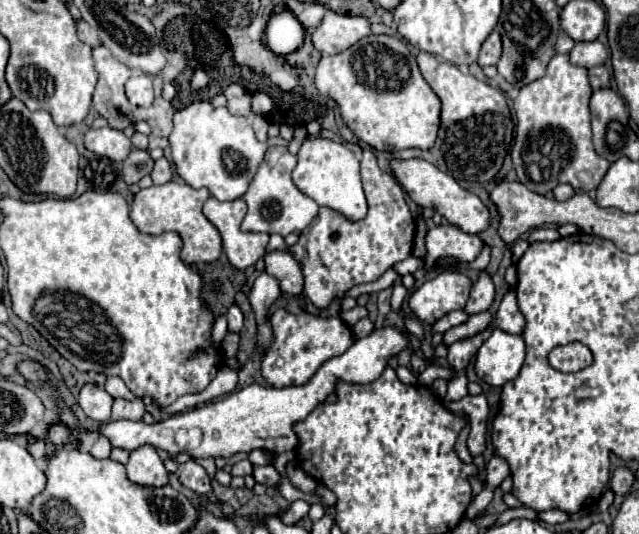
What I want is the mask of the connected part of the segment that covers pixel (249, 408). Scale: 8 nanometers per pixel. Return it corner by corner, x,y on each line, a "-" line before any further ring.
393,326
373,330
369,336
359,338
343,356
327,360
315,376
303,386
273,388
251,384
239,392
229,394
227,398
213,402
203,408
193,408
183,414
175,414
163,422
145,424
143,420
117,420
99,426
99,434
105,436
113,448
123,448
133,452
139,446
155,446
169,456
187,452
191,458
229,458
237,452
251,452
255,448
265,448
271,452
295,450
297,436
293,434
293,424
305,420
305,416
321,404
333,390
337,380
351,384
371,384
377,380
387,366
389,358
409,348
409,338

